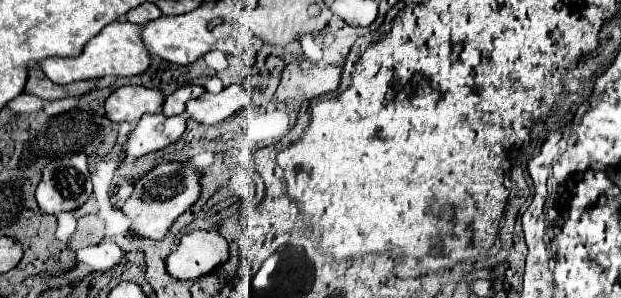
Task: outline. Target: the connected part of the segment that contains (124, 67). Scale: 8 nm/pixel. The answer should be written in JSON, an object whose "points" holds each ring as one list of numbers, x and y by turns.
{"points":[[112,22,110,26,102,28,98,36,94,36,80,56,74,58,44,58,38,62,40,70,54,82,54,84,70,84,76,80,96,80,104,76,136,76,142,74,148,64,150,56,140,40,140,26,130,22]]}

